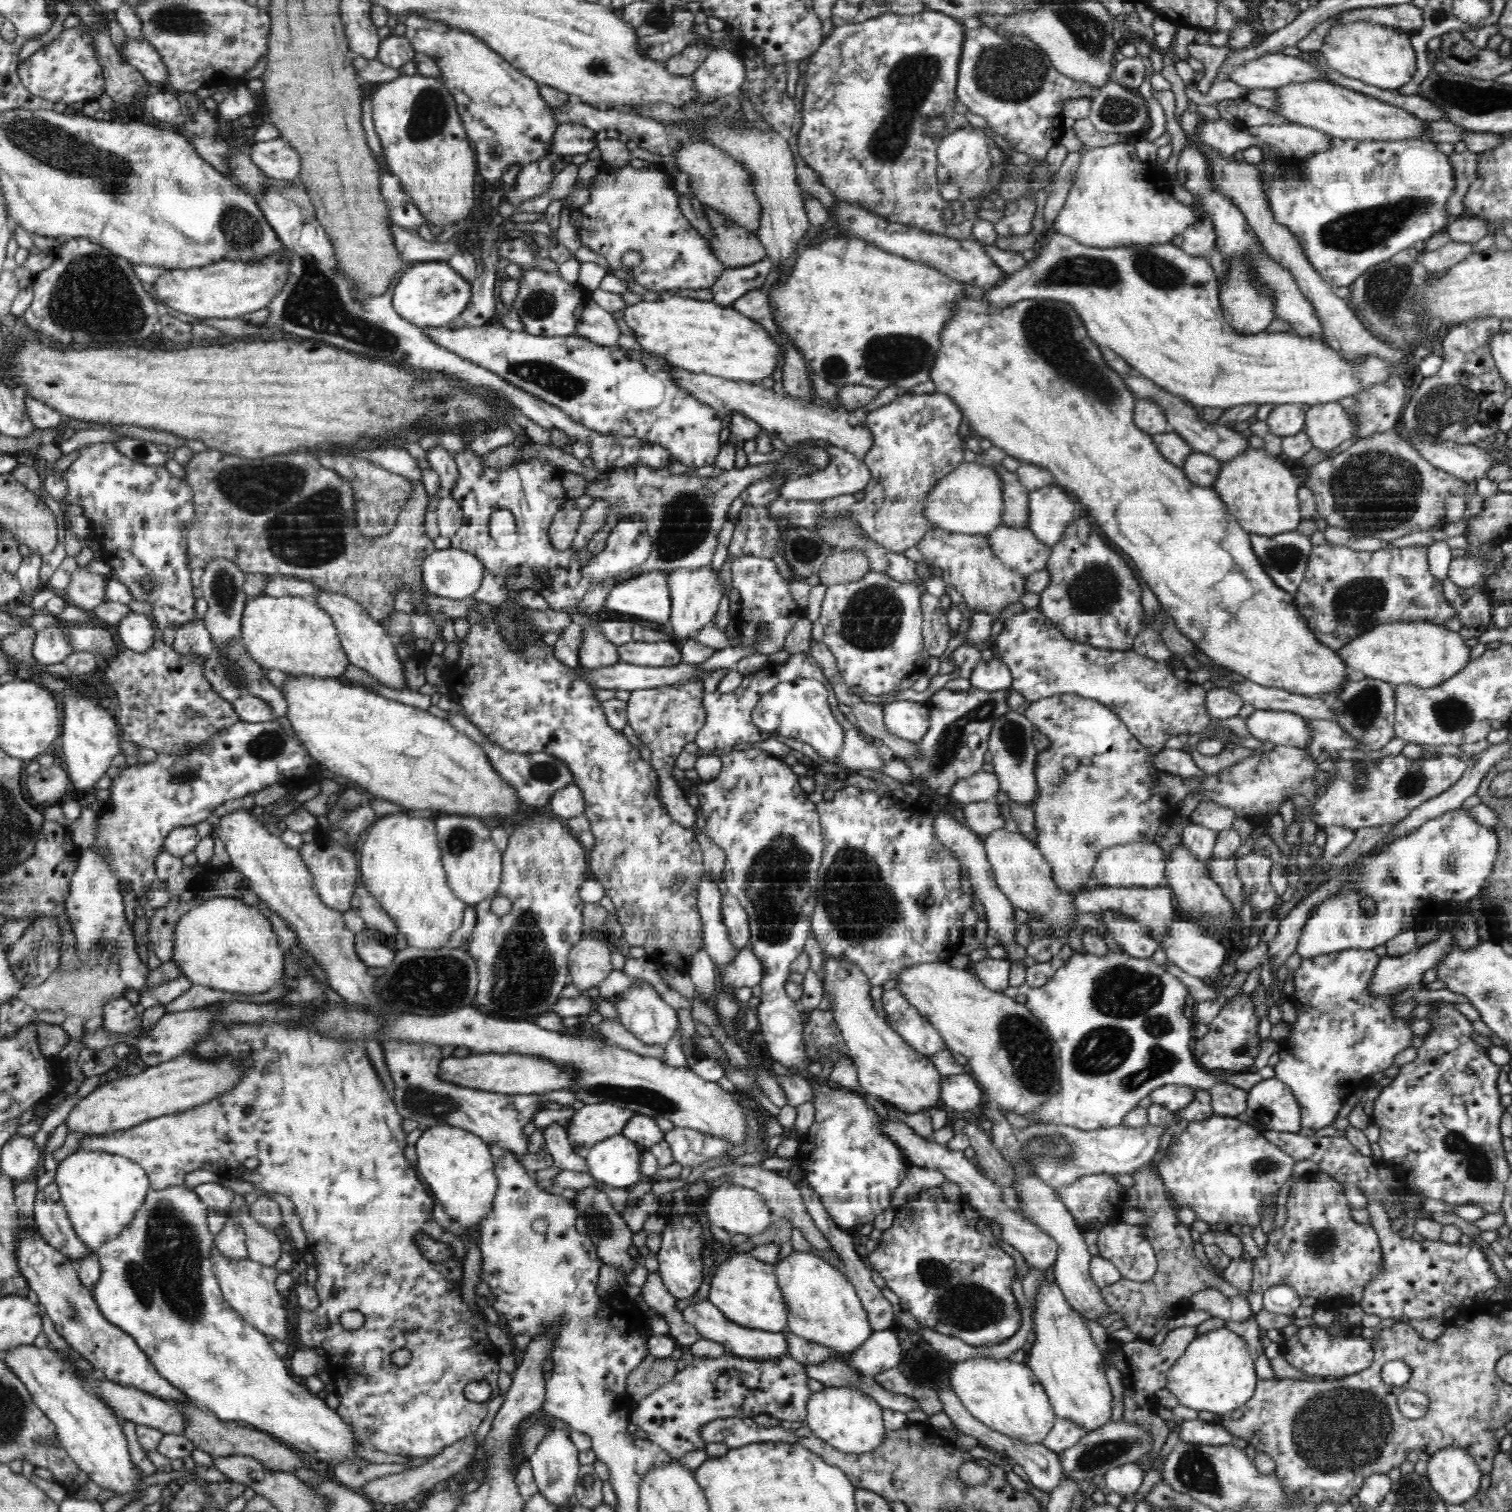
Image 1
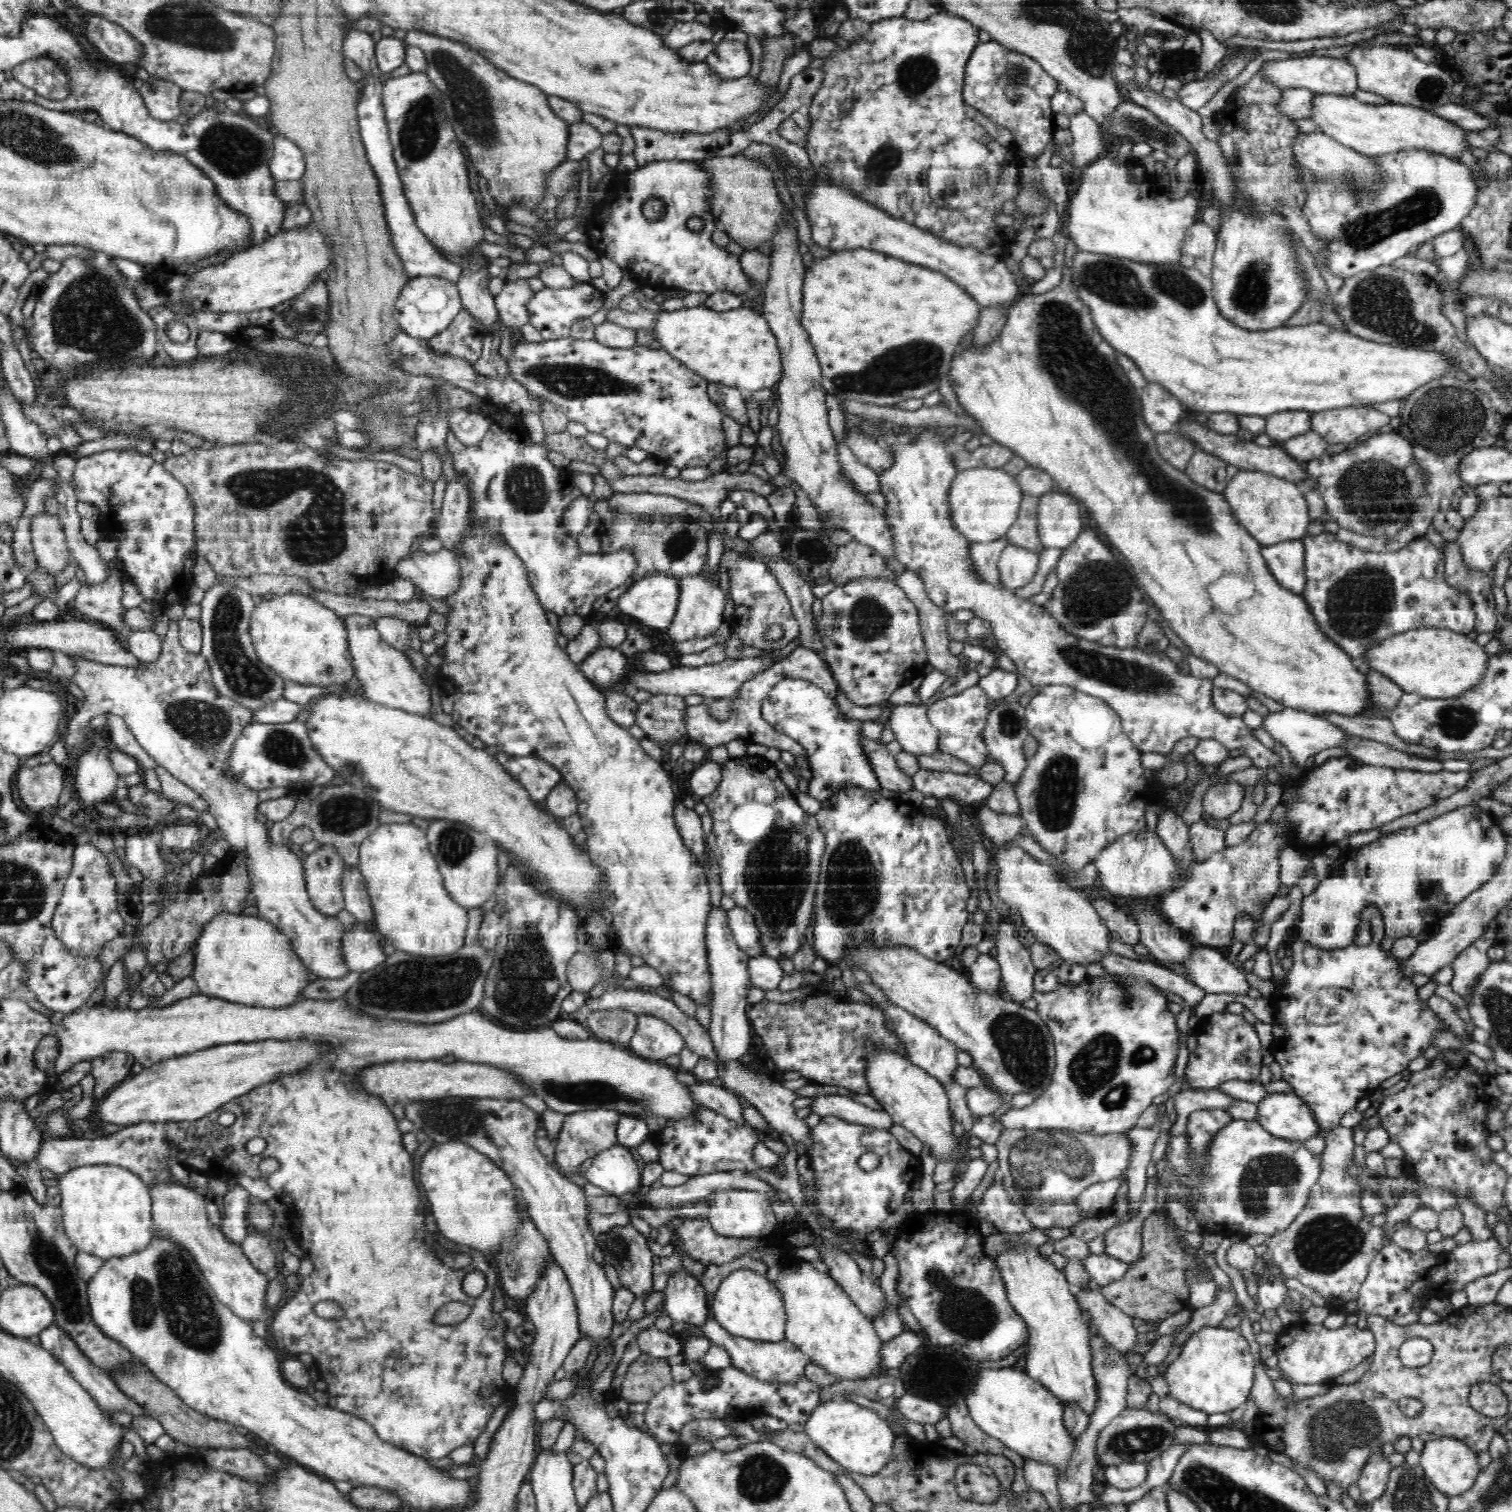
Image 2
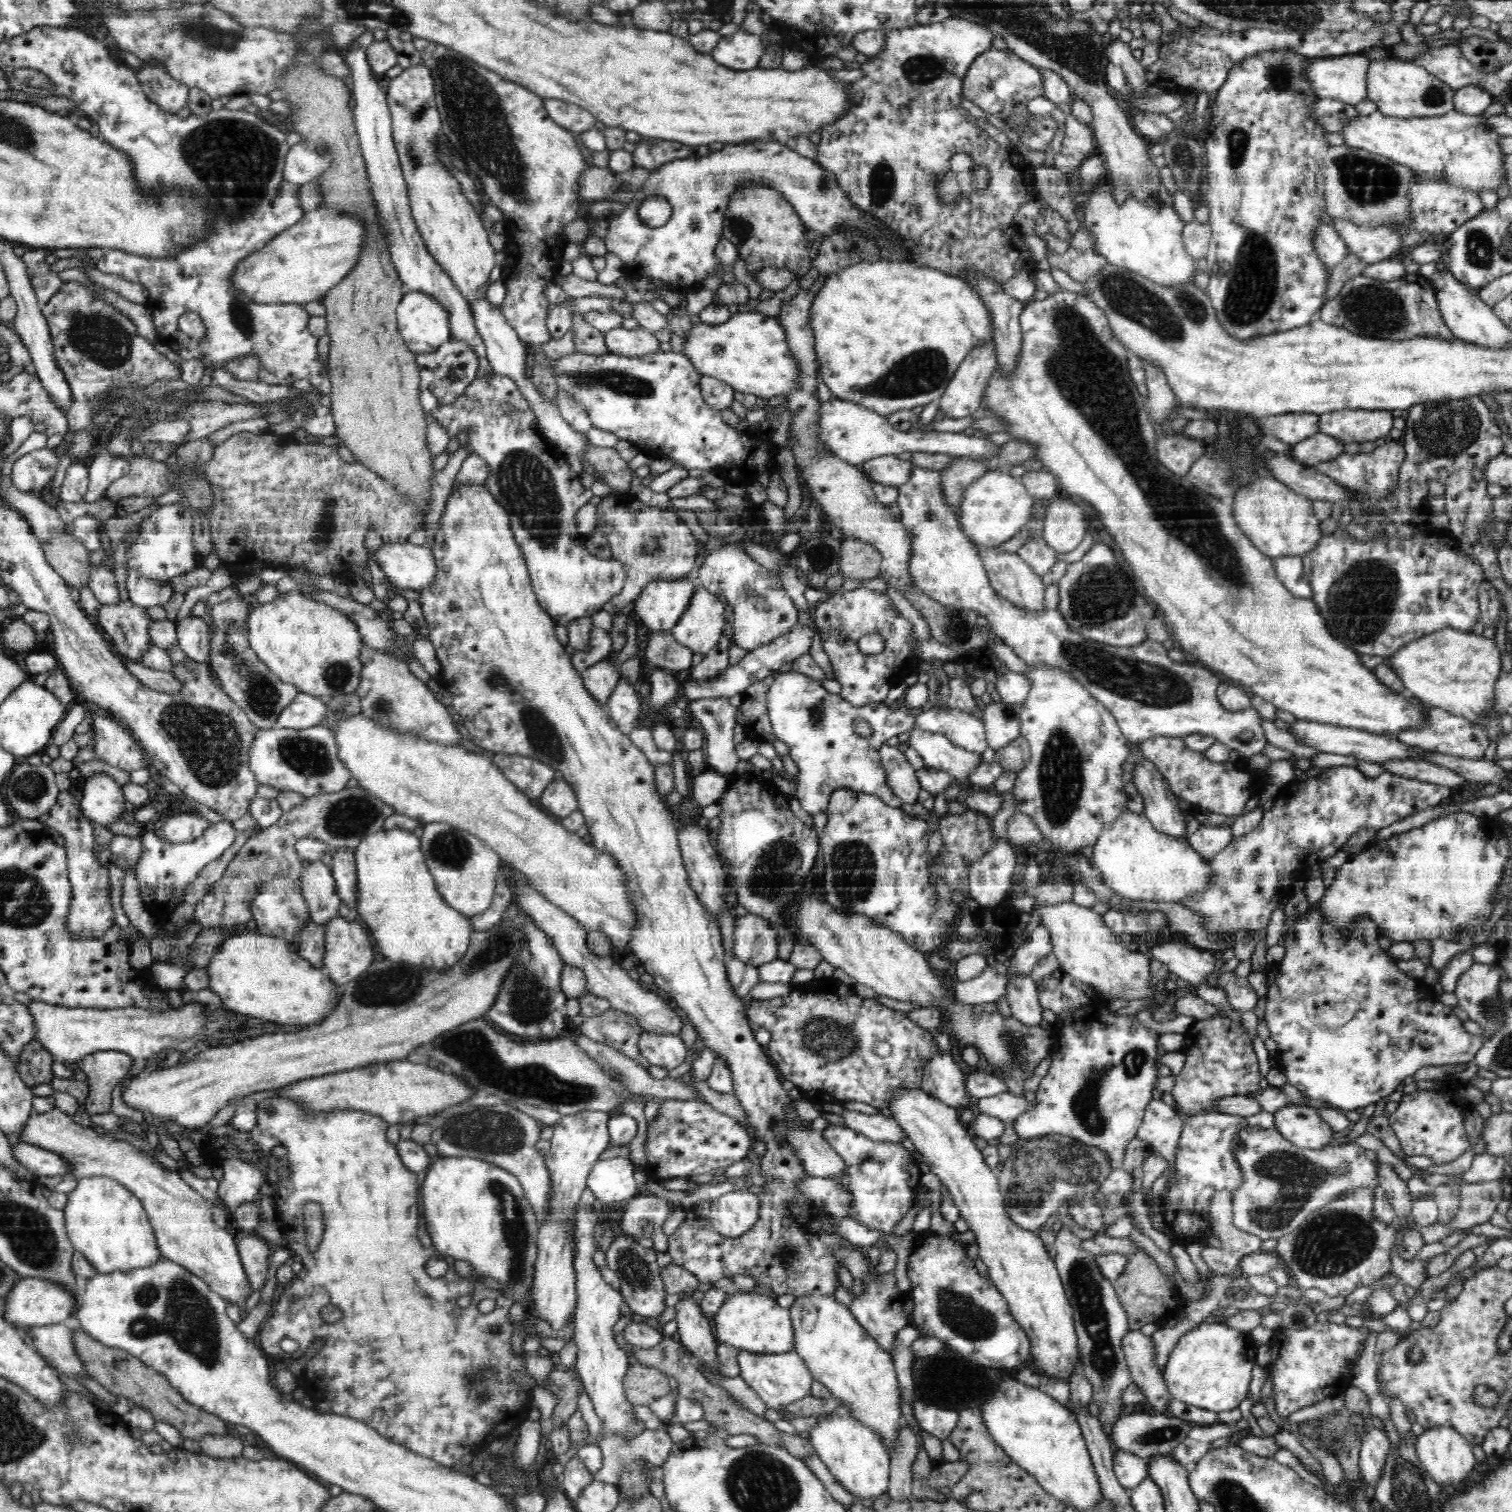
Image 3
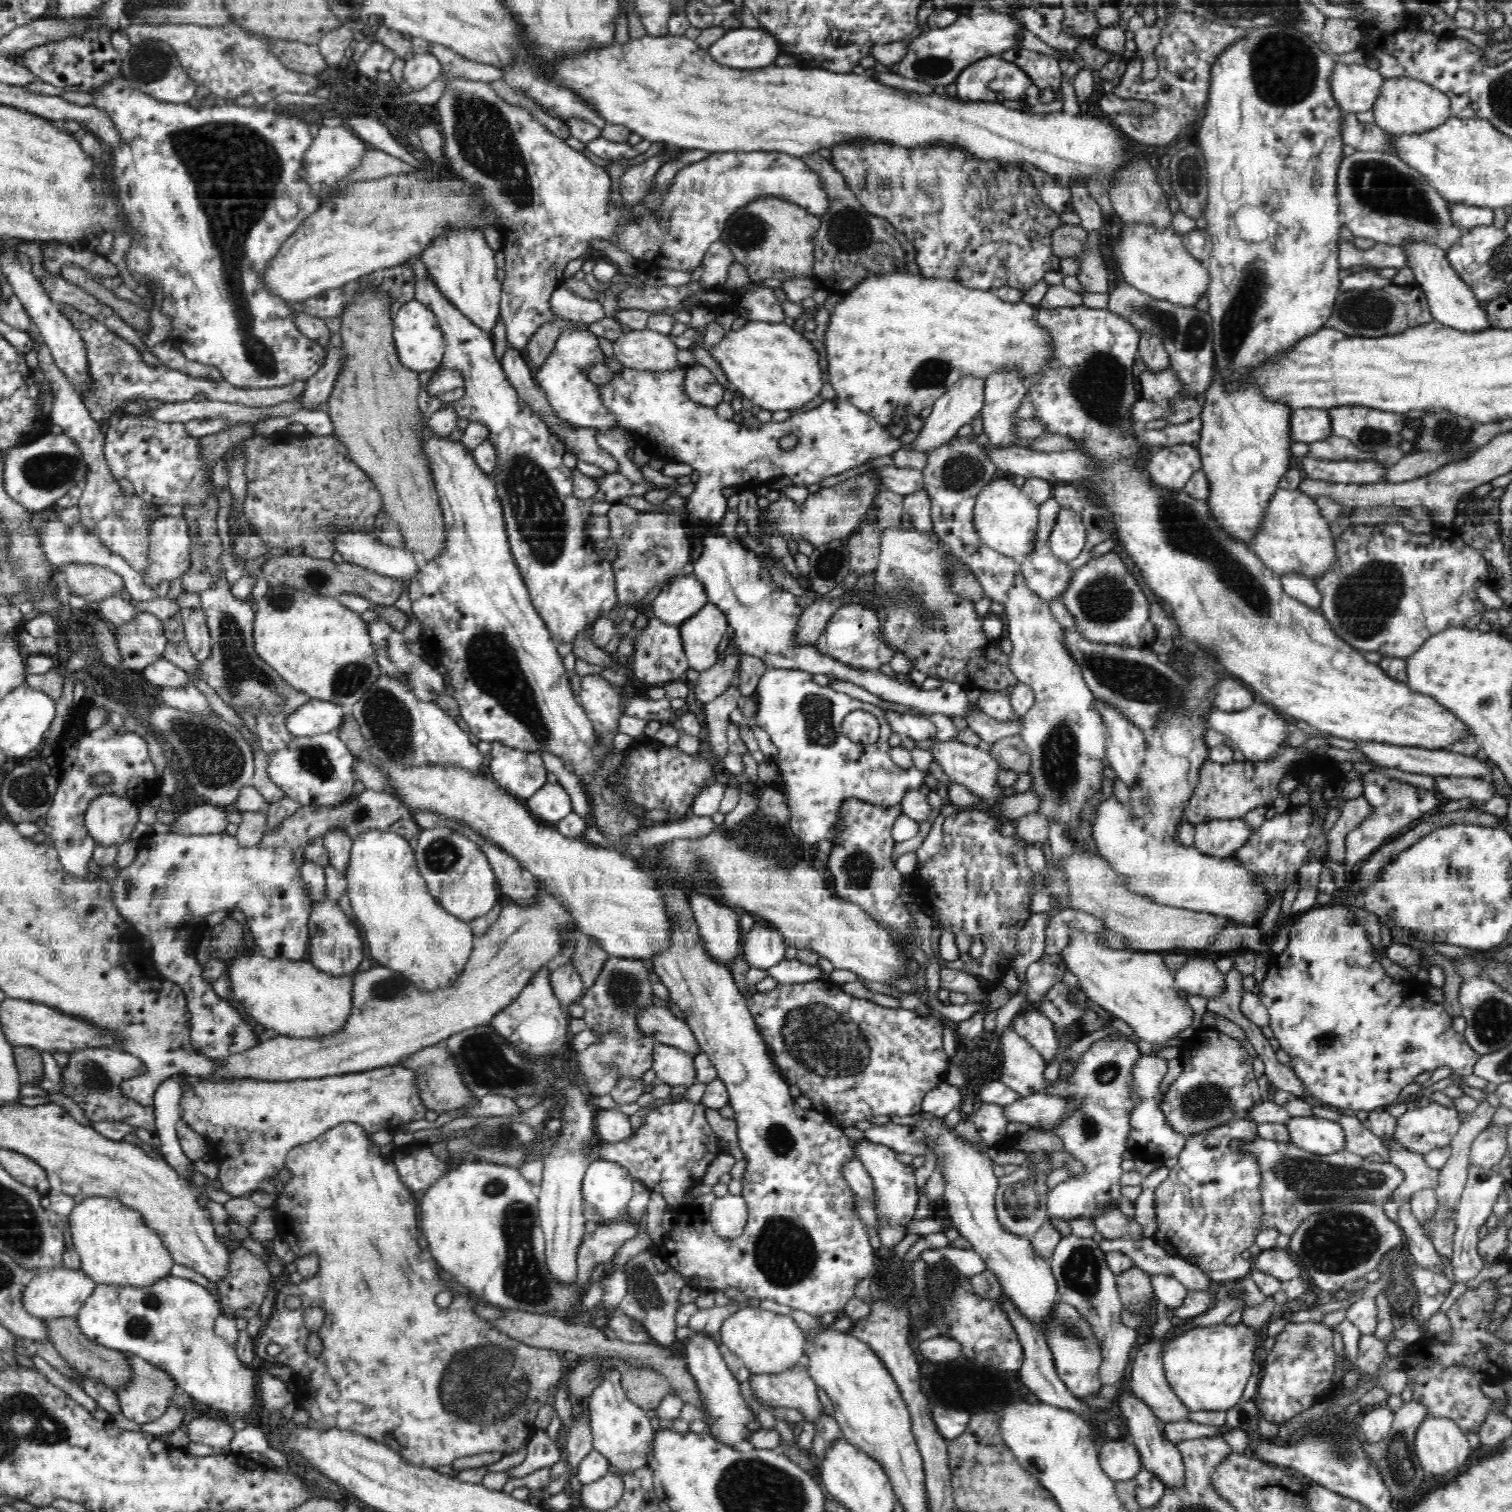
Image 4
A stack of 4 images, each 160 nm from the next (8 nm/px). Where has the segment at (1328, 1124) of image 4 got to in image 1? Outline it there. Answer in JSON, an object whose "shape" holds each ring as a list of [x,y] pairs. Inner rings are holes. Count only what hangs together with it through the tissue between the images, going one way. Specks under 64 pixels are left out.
{"shape":[[[1276,1077],[1262,1079],[1248,1092],[1248,1120],[1264,1130],[1297,1133],[1302,1128],[1301,1109],[1287,1084]]]}

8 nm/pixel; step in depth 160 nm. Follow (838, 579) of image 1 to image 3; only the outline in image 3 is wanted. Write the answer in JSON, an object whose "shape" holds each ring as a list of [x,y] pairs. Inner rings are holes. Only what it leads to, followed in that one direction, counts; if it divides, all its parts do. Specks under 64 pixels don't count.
{"shape":[[[843,538],[839,571],[845,578],[864,580],[878,577],[881,554],[870,543],[860,539]]]}

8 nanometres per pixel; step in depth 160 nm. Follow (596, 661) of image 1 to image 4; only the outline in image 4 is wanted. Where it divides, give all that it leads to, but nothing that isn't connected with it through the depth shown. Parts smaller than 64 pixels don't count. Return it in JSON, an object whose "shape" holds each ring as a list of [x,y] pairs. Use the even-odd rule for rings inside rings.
{"shape":[[[599,674],[585,675],[581,678],[580,704],[588,704],[589,720],[597,729],[597,736],[614,734],[622,715],[621,698],[611,684]]]}

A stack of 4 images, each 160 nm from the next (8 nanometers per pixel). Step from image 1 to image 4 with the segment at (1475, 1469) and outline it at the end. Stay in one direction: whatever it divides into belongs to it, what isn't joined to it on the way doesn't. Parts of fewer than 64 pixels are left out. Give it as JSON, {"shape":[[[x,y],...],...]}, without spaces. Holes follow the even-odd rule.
{"shape":[[[1427,1415],[1415,1434],[1415,1452],[1423,1470],[1444,1474],[1464,1466],[1471,1452],[1464,1431],[1444,1417]]]}

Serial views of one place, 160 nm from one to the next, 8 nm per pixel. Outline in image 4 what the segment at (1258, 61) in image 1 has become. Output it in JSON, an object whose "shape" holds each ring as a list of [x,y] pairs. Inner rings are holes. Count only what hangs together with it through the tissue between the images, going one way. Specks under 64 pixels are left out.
{"shape":[[[1336,60],[1334,72],[1330,74],[1330,90],[1344,113],[1368,112],[1368,110],[1373,110],[1374,102],[1378,100],[1378,92],[1384,80],[1380,72],[1370,69],[1365,64],[1346,65]]]}

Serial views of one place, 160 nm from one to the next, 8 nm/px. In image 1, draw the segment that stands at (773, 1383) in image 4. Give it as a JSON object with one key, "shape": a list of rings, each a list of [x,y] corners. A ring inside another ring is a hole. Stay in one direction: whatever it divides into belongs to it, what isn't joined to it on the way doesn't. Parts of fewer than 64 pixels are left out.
{"shape":[[[709,1299],[700,1303],[688,1305],[683,1310],[683,1318],[686,1323],[694,1326],[694,1329],[707,1340],[722,1344],[726,1354],[734,1354],[736,1357],[746,1358],[746,1360],[770,1360],[771,1358],[786,1357],[788,1352],[788,1342],[782,1332],[770,1332],[764,1329],[750,1329],[744,1325],[738,1325],[728,1320],[724,1313],[714,1306]]]}

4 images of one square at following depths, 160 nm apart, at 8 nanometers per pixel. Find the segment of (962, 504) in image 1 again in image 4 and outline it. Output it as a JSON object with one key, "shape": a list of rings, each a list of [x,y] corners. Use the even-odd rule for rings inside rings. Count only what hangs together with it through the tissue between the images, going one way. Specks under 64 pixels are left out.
{"shape":[[[997,476],[979,493],[974,506],[974,528],[982,542],[1022,565],[1022,558],[1032,554],[1038,528],[1038,504],[1012,482],[1010,476]]]}

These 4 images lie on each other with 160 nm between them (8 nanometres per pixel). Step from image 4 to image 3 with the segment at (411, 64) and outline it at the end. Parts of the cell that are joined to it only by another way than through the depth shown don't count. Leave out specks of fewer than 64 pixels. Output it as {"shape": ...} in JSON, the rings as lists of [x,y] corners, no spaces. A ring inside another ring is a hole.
{"shape":[[[420,63],[404,69],[399,76],[392,79],[387,90],[387,104],[392,115],[392,136],[395,150],[399,157],[399,163],[403,170],[403,177],[409,192],[411,211],[418,230],[425,240],[427,251],[434,257],[434,260],[449,273],[453,283],[457,285],[458,292],[465,297],[470,305],[486,295],[488,280],[494,270],[494,255],[496,250],[488,239],[488,232],[484,229],[476,208],[467,199],[467,196],[460,192],[460,183],[444,170],[444,166],[436,158],[436,138],[440,138],[440,116],[426,108],[432,104],[432,96],[435,96],[434,81],[430,74],[430,68]]]}

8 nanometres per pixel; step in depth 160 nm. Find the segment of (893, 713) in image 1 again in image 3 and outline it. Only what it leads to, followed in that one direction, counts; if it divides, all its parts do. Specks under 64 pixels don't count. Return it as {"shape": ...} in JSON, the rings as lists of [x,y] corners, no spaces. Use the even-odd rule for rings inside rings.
{"shape":[[[917,728],[910,730],[908,747],[922,756],[925,766],[947,772],[959,782],[970,783],[970,774],[982,764],[982,756],[957,747],[950,739],[937,732]]]}

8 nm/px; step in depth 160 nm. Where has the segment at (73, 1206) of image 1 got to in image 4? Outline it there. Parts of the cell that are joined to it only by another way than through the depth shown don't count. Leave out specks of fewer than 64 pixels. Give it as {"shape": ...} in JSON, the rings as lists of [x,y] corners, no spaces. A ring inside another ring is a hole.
{"shape":[[[86,1196],[80,1204],[74,1206],[68,1216],[68,1221],[72,1246],[81,1258],[80,1269],[95,1284],[133,1285],[136,1288],[146,1288],[147,1285],[154,1284],[156,1280],[162,1280],[164,1276],[168,1276],[175,1264],[160,1236],[145,1223],[141,1213],[113,1197]]]}

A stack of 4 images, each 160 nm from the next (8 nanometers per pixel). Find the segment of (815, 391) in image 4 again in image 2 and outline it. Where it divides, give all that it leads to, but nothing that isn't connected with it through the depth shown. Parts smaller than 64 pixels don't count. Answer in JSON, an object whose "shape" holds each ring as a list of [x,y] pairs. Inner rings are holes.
{"shape":[[[628,269],[622,271],[623,288],[607,291],[604,308],[606,319],[622,328],[637,331],[646,328],[654,331],[661,348],[670,352],[675,360],[684,364],[690,371],[708,382],[721,383],[724,386],[746,389],[751,393],[770,389],[782,379],[783,367],[781,351],[775,334],[770,330],[763,313],[747,306],[718,312],[716,309],[698,306],[688,310],[664,311],[664,314],[640,310],[626,312],[619,307],[620,297],[633,294],[640,283],[636,274]]]}

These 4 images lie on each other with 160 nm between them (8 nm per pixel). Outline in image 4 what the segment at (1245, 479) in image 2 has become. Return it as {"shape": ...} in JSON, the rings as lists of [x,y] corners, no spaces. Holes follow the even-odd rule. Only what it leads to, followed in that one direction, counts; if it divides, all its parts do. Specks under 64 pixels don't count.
{"shape":[[[1278,488],[1262,514],[1262,520],[1258,524],[1258,532],[1251,538],[1250,547],[1258,555],[1258,558],[1276,574],[1293,572],[1294,574],[1303,574],[1314,581],[1316,576],[1323,578],[1324,574],[1334,565],[1334,540],[1335,536],[1330,530],[1329,521],[1320,514],[1315,498],[1303,494],[1298,489],[1292,491]]]}

